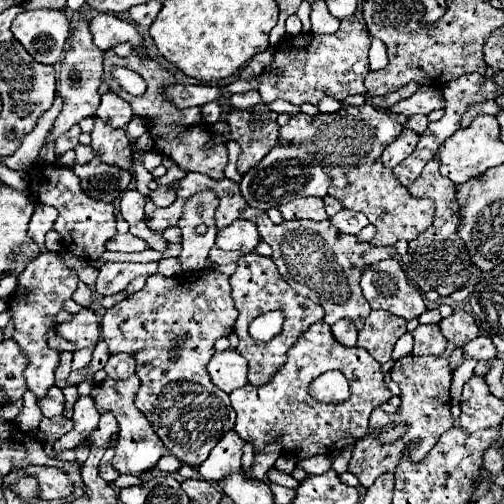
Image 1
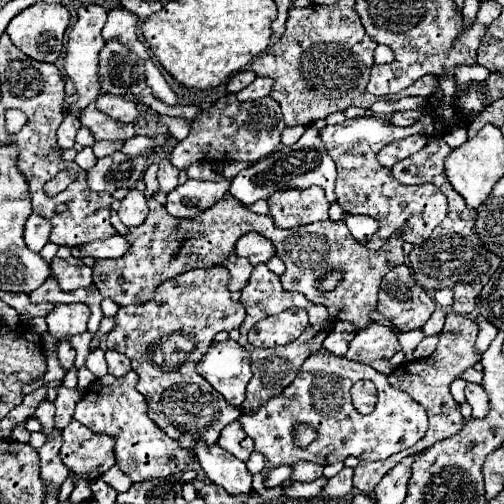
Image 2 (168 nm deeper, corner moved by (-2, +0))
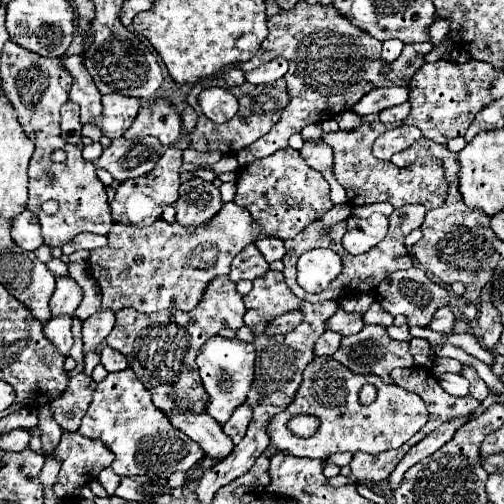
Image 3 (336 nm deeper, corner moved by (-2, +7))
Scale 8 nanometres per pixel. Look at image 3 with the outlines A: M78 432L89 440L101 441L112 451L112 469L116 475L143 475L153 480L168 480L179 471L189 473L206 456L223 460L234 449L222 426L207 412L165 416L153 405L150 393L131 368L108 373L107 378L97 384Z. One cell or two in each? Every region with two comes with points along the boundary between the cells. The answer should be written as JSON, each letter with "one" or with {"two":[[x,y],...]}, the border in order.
{"A":{"two":[[168,416],[168,420],[176,428],[189,436],[206,455]]}}

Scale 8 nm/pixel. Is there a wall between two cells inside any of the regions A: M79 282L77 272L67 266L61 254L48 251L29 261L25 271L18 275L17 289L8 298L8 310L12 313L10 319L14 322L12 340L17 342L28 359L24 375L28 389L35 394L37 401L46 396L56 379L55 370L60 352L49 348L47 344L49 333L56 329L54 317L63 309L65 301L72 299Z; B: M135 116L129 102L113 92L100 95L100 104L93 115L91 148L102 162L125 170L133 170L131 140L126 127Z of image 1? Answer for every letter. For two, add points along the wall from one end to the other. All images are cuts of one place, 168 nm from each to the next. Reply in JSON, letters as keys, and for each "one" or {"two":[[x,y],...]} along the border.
{"A":"one","B":{"two":[[95,115],[105,119],[114,127],[124,129]]}}

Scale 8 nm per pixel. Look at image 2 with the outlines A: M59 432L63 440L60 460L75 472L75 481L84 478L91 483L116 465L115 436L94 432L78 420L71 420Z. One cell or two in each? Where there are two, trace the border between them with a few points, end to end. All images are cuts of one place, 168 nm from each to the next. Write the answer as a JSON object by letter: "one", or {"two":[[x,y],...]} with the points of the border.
{"A":"one"}

